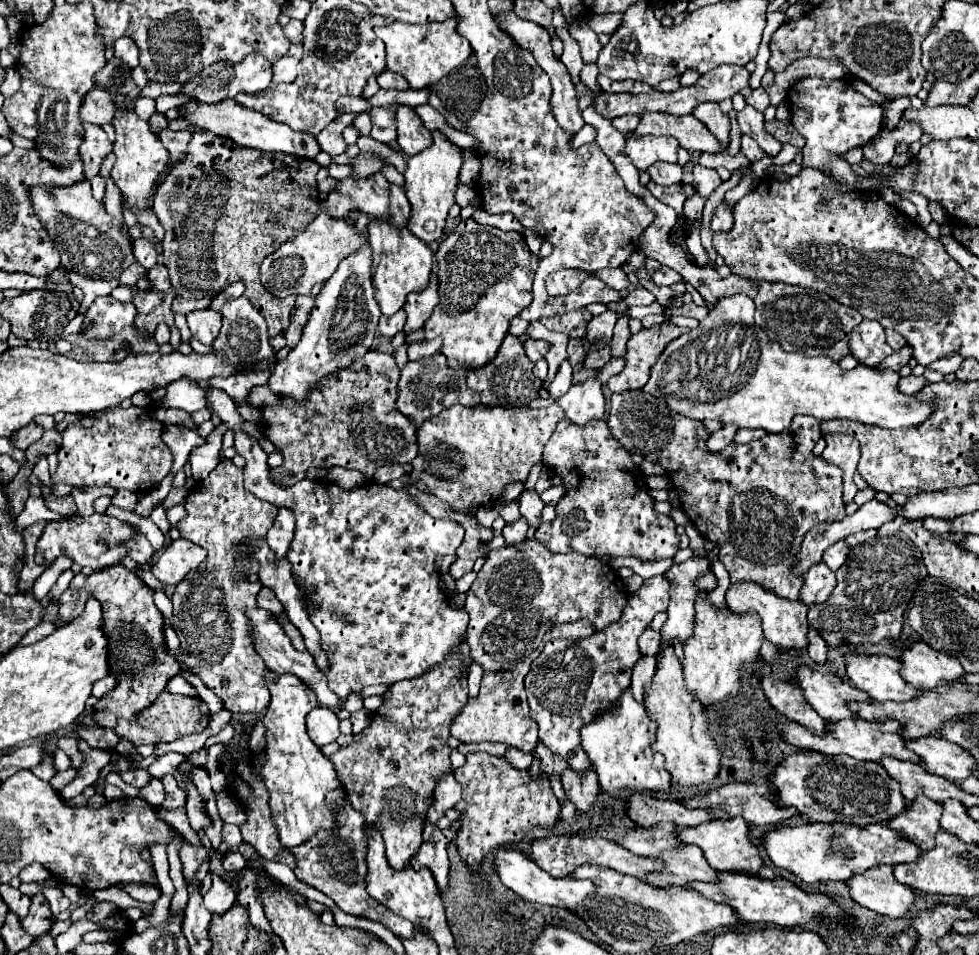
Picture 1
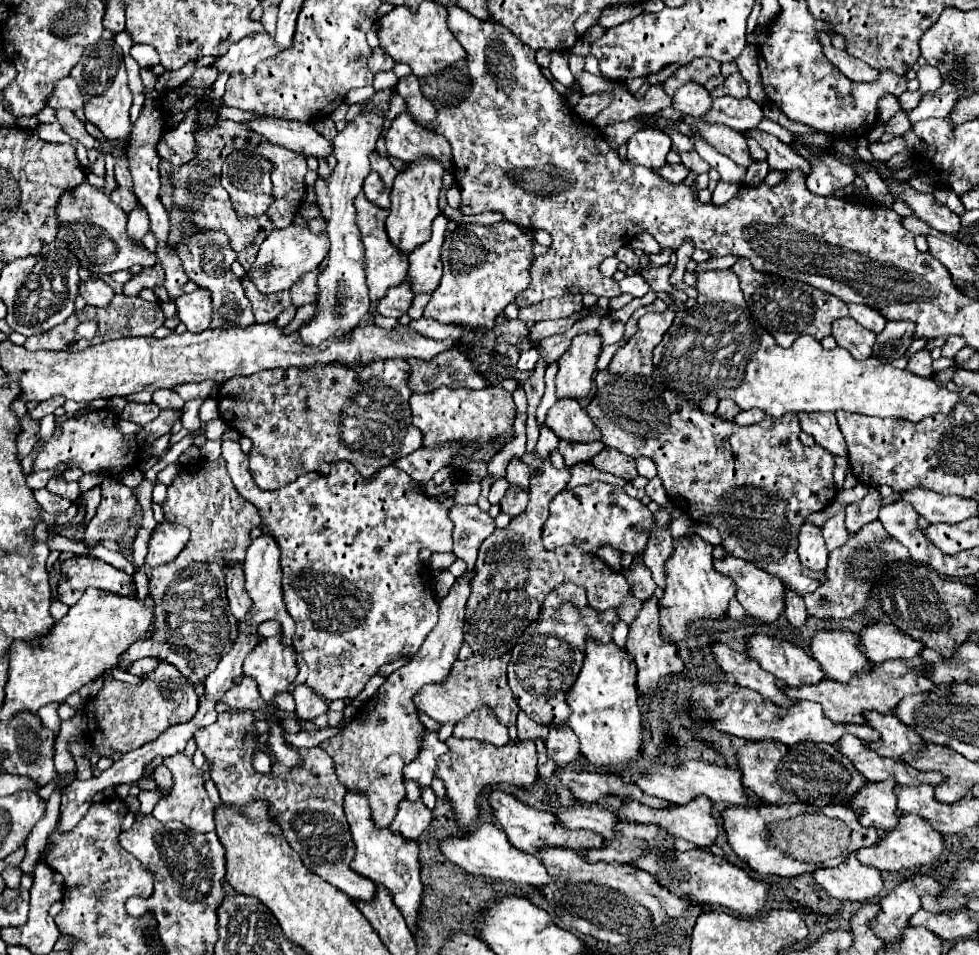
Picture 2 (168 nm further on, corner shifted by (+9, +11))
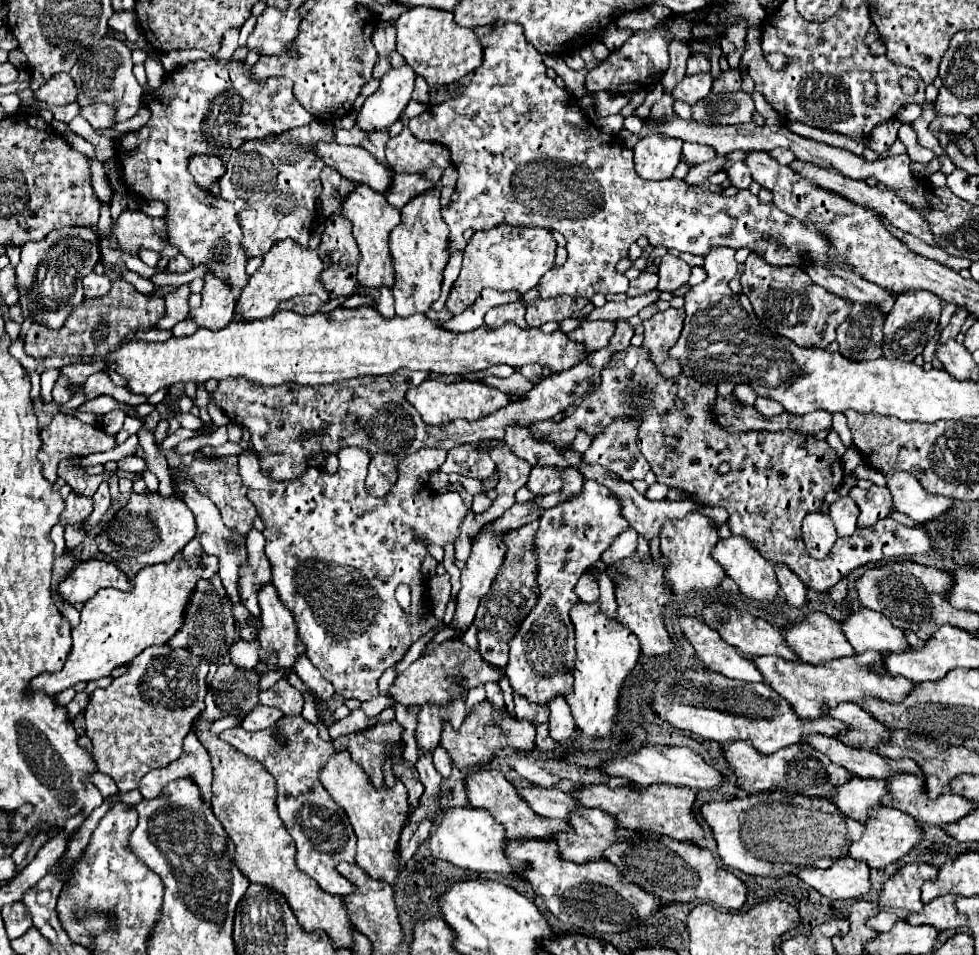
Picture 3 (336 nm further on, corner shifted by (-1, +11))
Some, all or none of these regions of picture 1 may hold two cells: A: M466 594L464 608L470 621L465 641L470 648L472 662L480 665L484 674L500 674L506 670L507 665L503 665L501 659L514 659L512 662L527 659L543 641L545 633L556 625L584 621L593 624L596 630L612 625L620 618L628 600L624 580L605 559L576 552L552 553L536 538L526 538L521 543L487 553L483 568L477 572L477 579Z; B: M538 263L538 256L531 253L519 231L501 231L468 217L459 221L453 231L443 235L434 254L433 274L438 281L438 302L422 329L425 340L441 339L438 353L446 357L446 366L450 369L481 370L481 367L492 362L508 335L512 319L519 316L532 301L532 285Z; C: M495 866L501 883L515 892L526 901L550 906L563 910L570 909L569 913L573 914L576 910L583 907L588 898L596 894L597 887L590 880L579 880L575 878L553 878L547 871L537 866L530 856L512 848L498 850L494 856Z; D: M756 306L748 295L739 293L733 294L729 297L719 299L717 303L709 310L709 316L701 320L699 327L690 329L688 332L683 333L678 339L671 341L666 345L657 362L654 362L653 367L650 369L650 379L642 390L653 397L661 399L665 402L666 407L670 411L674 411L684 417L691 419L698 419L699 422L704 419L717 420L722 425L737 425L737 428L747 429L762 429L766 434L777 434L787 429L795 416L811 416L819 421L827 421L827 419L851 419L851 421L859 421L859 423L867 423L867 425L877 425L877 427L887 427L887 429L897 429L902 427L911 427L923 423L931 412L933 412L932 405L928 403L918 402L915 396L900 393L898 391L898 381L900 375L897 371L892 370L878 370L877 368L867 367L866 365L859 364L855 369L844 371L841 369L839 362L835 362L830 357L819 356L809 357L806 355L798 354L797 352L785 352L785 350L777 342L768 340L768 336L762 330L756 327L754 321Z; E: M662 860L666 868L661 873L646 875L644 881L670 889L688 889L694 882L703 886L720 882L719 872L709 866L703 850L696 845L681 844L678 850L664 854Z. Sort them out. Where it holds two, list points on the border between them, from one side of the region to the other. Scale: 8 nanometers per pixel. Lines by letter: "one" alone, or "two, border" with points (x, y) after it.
A: one
B: one
C: one
D: one
E: one

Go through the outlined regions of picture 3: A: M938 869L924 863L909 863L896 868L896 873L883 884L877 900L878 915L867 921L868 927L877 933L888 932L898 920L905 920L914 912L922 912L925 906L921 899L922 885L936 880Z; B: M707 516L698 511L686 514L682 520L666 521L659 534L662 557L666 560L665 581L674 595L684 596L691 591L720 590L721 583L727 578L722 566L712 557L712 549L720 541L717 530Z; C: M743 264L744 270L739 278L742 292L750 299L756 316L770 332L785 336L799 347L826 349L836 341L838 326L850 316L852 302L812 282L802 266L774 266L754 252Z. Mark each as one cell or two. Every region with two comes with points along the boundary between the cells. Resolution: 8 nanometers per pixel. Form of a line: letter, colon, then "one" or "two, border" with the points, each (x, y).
A: one
B: one
C: one

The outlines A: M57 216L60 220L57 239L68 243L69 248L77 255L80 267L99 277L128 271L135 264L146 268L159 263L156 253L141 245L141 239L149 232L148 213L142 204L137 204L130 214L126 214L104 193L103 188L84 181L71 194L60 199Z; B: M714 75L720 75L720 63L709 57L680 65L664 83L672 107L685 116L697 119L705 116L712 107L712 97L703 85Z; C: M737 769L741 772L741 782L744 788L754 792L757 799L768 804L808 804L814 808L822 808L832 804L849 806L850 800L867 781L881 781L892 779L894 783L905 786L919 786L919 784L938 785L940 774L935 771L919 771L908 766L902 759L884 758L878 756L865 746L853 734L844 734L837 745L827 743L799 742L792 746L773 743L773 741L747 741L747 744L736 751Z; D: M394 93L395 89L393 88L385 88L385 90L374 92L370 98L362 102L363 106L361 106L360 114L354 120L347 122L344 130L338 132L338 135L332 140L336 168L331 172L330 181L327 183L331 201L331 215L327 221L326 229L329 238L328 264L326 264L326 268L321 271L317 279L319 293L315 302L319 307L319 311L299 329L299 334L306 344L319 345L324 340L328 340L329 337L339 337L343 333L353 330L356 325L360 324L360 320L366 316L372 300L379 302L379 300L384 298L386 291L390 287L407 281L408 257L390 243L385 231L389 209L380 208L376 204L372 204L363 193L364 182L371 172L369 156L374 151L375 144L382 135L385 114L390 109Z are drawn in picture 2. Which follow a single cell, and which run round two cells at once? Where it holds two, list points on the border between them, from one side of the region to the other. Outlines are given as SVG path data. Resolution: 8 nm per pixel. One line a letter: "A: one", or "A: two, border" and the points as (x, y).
A: two, border (127, 214), (126, 232), (140, 245)
B: two, border (702, 85), (696, 81), (686, 81), (671, 96)
C: two, border (837, 745), (836, 749), (866, 781)
D: two, border (362, 192), (352, 203), (355, 224), (363, 248), (365, 286), (371, 300)

